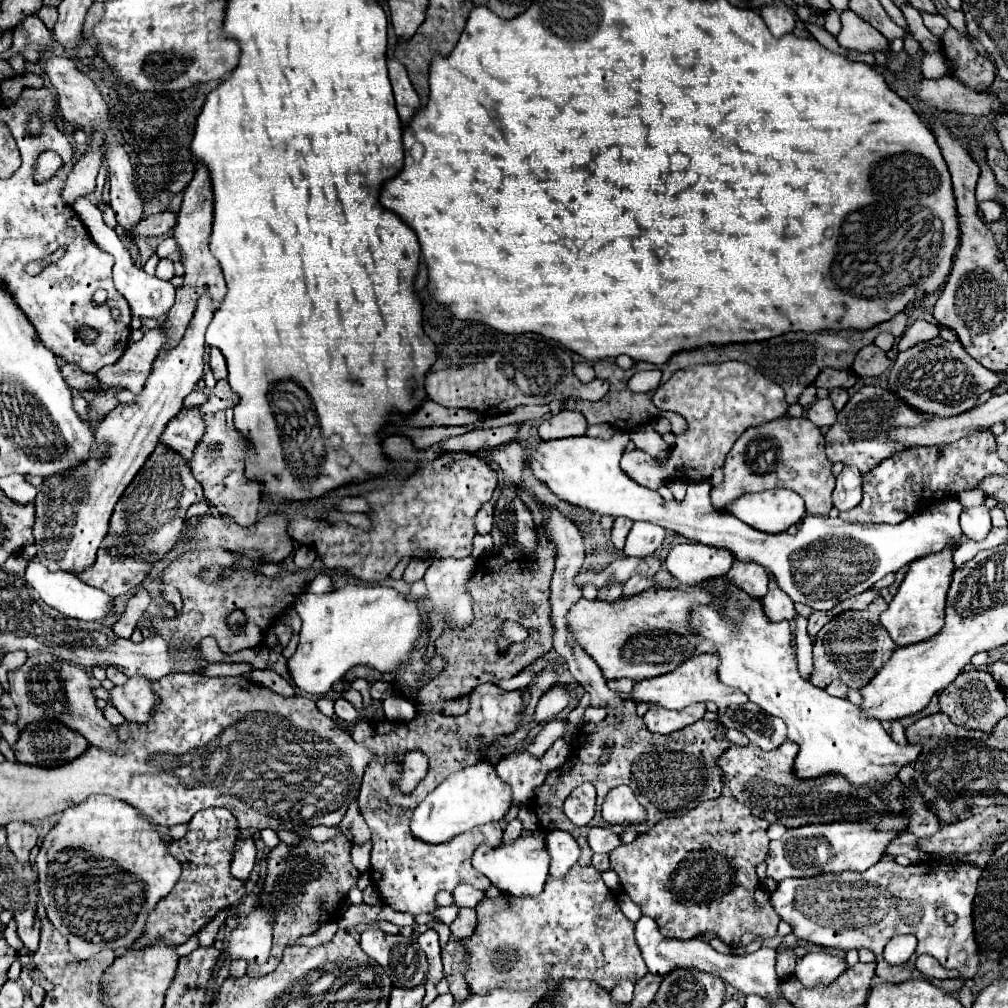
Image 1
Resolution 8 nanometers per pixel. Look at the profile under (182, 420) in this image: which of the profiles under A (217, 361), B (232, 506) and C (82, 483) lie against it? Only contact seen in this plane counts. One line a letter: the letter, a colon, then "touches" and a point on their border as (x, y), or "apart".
A: apart
B: touches (200, 437)
C: touches (167, 423)

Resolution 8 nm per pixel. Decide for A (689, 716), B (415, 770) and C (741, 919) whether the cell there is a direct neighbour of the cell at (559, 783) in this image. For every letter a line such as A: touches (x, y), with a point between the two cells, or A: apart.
A: touches (668, 733)
B: apart
C: touches (683, 814)

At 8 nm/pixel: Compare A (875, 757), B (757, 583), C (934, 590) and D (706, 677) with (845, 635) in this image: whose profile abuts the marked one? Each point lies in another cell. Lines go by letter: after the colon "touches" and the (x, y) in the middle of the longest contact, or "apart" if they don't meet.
A: touches (815, 685)
B: apart
C: touches (886, 629)
D: apart

